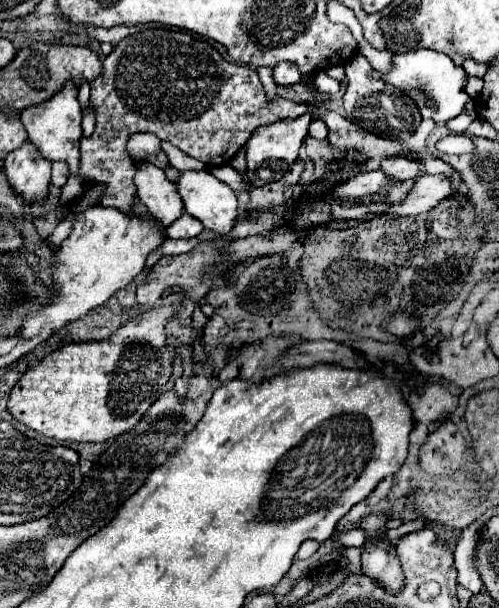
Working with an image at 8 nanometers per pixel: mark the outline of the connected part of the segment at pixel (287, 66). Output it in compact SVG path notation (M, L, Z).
M278 63L272 69L272 79L276 85L292 85L302 79L302 73L298 71L298 67L294 67L294 63Z

